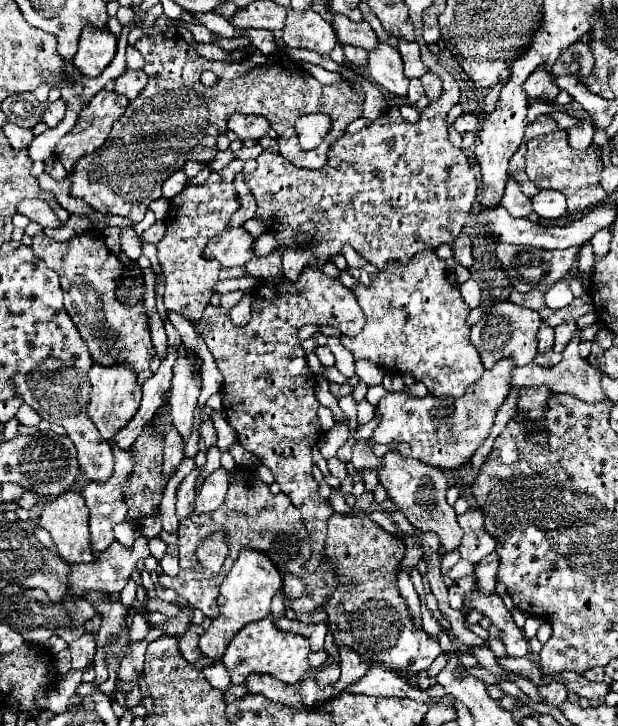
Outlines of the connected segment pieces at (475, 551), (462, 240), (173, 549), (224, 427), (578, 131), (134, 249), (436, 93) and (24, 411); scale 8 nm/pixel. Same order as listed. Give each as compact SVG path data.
M468 510L458 516L458 524L464 530L464 538L460 544L460 556L478 564L484 556L494 552L496 540L490 538L484 530L484 514L480 510Z
M462 232L460 238L456 238L456 242L452 242L452 252L454 252L454 260L464 266L470 268L472 266L472 246L470 246L470 238Z
M168 546L164 558L160 560L160 568L164 574L168 576L176 576L178 574L178 546Z
M214 412L212 414L212 424L214 424L216 432L218 432L218 448L222 452L228 450L236 442L236 430L232 430L228 420L224 418L224 412Z
M580 120L576 126L566 130L568 134L568 144L574 150L588 150L592 146L592 136L594 136L594 128L590 124L590 120Z
M122 228L120 246L122 246L122 252L124 252L130 260L134 260L134 262L142 256L142 244L140 244L140 238L138 238L138 234L134 232L134 228Z
M424 76L424 78L420 78L420 82L422 82L422 86L426 90L426 96L430 100L438 100L440 98L440 94L442 94L442 80L438 76Z
M22 404L20 410L18 410L18 414L16 414L16 420L18 420L20 424L24 424L24 426L38 426L42 418L40 418L28 404Z

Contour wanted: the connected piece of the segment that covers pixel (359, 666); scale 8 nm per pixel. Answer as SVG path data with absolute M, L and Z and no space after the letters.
M342 646L340 648L340 680L334 684L336 690L332 690L332 698L338 698L342 692L346 692L348 686L352 686L352 682L358 682L366 672L368 672L368 664L364 664L360 660L360 656L356 652L350 652L350 648Z

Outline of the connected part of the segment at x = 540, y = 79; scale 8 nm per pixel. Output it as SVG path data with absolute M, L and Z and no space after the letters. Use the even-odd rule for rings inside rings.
M540 68L534 70L534 74L530 74L530 78L524 82L524 94L530 100L548 100L554 102L554 98L558 96L558 86L552 84L552 74L548 74L548 70Z

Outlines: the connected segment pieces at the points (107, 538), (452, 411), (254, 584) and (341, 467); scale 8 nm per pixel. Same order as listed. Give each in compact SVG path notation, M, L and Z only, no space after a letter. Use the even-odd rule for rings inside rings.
M114 446L114 474L112 474L112 478L106 484L88 484L82 490L82 496L84 496L86 506L90 510L90 546L92 546L94 558L100 556L112 542L116 542L114 526L124 522L124 518L126 518L128 510L126 510L126 504L124 504L124 498L122 498L122 486L132 472L132 464L134 462L132 462L130 450L120 450L120 448Z
M502 358L500 362L496 362L494 368L484 370L478 382L470 386L460 398L432 398L432 394L416 398L406 390L386 392L376 406L376 414L380 414L380 424L368 440L370 450L374 450L376 444L406 442L412 448L412 458L422 460L430 466L456 470L468 464L476 448L488 438L496 412L510 392L512 368L512 358Z
M242 548L230 574L224 578L224 582L220 586L220 596L218 596L220 614L212 620L210 628L200 638L202 654L212 660L222 660L222 656L236 632L240 632L246 624L262 620L270 614L270 602L280 588L282 588L282 576L276 570L276 564L266 554L260 554L258 550Z
M330 458L330 460L328 460L328 468L330 468L332 476L336 476L340 482L344 482L344 478L348 476L346 464L342 464L338 458Z

